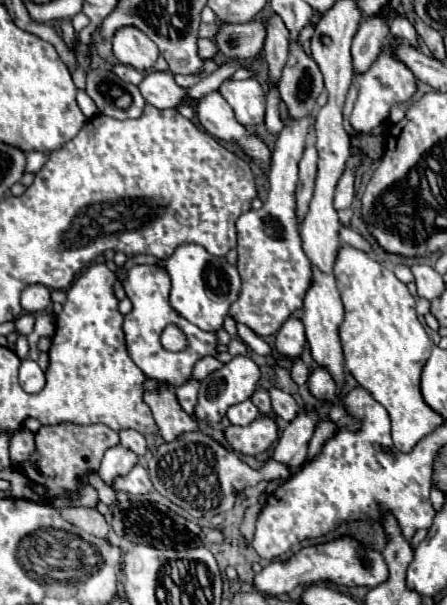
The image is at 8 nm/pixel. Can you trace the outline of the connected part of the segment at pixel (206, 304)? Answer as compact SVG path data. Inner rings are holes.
M183 244L167 260L143 254L131 257L123 266L122 272L117 274L121 283L125 280L129 268L135 264L161 264L171 276L171 306L179 312L179 316L187 318L201 330L219 330L223 326L223 318L229 314L231 304L241 294L241 278L237 268L225 258L209 254L199 244Z

